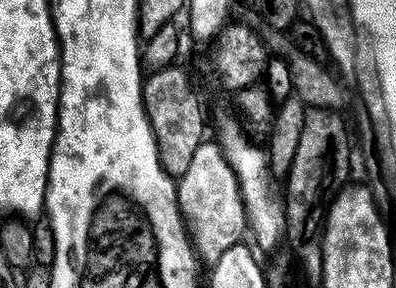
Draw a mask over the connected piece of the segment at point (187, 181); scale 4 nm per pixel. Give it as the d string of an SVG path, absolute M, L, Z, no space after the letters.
M204 142L197 150L197 158L193 158L193 166L181 177L181 207L196 253L214 266L233 246L244 243L243 235L248 235L249 225L239 179L227 165L225 152L211 143Z

